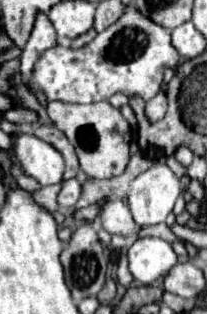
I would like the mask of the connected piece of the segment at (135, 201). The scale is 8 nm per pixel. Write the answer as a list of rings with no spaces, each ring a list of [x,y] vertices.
[[[165,163],[153,165],[131,183],[127,203],[133,221],[139,227],[163,223],[181,193],[183,189],[177,175]]]

